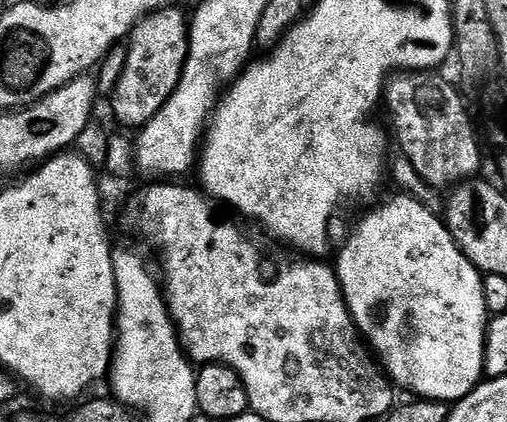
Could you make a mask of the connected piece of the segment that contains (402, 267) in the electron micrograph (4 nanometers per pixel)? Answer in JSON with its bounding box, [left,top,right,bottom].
[335,194,491,402]

